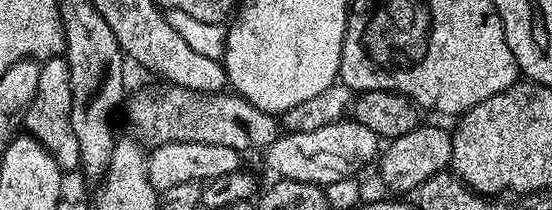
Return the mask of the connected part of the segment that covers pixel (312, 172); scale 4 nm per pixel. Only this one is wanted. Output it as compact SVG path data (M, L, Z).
M347 118L337 124L321 126L321 130L313 130L309 134L281 134L275 142L266 148L263 156L265 156L268 166L275 172L274 175L282 179L305 181L310 184L325 186L329 182L341 182L341 178L358 177L359 171L371 159L371 163L376 159L380 148L381 138L377 134L373 134L373 130L369 130L369 126L361 126L355 120Z

